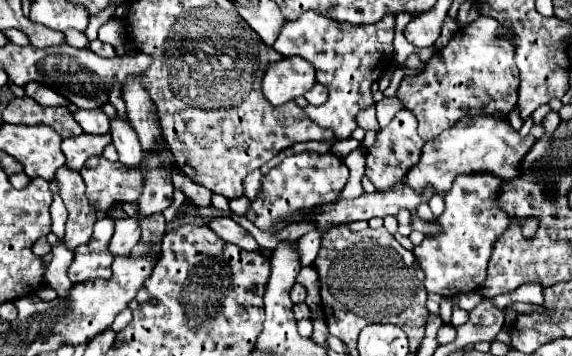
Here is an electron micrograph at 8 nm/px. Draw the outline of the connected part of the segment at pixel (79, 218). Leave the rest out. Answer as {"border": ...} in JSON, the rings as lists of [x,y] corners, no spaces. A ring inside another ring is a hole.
{"border":[[[63,164],[59,172],[55,172],[55,182],[59,186],[59,194],[69,212],[67,226],[65,226],[67,228],[65,244],[73,250],[91,238],[93,224],[97,220],[97,212],[95,208],[91,208],[85,196],[85,184],[77,170],[71,170],[67,164]]]}

